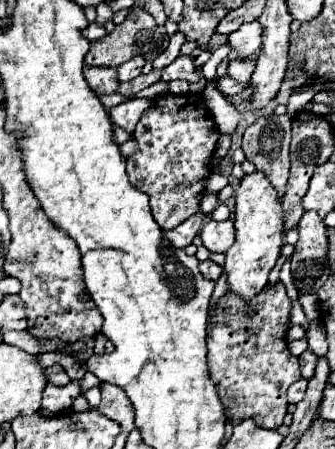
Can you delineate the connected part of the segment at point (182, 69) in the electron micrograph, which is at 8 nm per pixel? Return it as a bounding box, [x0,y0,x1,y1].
[162,55,198,83]

